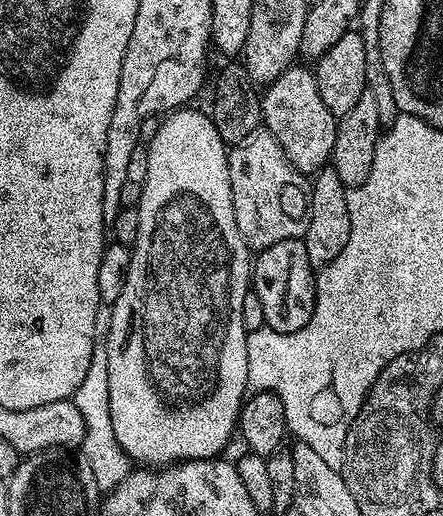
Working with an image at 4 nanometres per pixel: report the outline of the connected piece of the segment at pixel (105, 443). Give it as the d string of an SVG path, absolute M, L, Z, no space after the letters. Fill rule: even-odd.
M95 340L92 359L88 363L88 375L84 375L84 383L80 383L72 400L82 416L80 456L83 461L88 463L88 467L92 467L92 475L96 479L96 483L110 481L110 485L114 489L116 487L114 481L121 483L127 473L131 472L132 462L120 447L120 443L116 443L116 435L112 431L110 400L108 399L108 351L105 340Z

